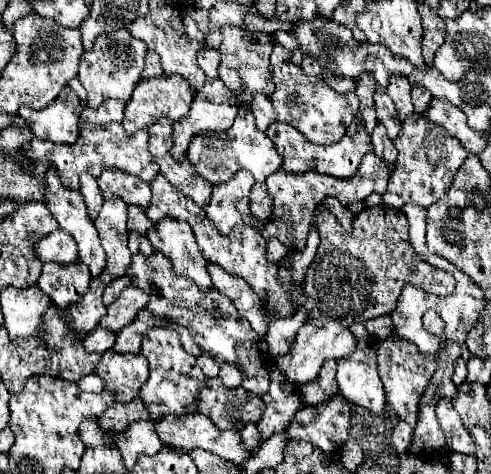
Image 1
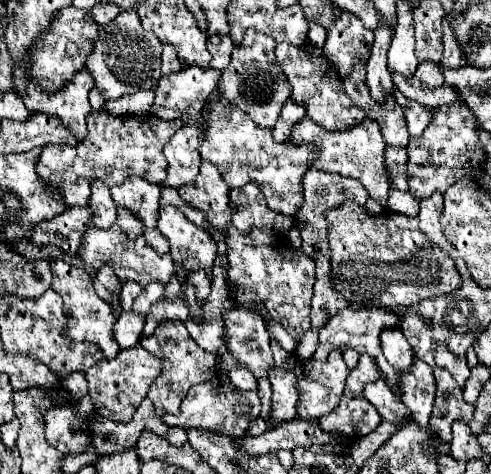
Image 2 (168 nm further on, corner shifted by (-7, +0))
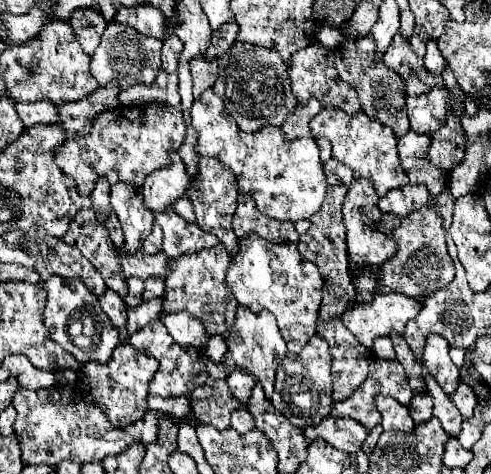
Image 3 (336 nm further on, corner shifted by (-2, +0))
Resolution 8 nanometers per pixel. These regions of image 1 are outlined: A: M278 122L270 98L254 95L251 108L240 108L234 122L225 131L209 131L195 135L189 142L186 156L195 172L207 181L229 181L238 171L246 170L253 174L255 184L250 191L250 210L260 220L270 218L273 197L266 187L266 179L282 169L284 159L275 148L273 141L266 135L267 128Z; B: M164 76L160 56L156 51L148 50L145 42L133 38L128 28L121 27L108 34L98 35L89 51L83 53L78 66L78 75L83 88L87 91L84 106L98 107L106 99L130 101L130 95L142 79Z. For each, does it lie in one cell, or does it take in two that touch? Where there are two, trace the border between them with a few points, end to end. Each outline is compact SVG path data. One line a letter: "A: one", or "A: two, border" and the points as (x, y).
A: two, border (250, 108), (255, 125), (265, 132)
B: two, border (148, 50), (144, 59), (144, 67), (141, 71), (142, 77)

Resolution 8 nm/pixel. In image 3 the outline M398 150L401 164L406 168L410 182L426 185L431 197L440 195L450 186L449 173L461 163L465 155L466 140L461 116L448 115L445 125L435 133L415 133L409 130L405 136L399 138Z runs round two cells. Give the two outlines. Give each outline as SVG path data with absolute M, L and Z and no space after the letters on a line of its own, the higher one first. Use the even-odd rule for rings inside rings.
M448 115L445 125L432 133L432 143L428 149L431 164L443 172L450 173L463 160L466 150L465 134L461 116Z
M409 130L405 136L399 138L398 150L410 182L426 185L431 197L436 197L449 188L451 175L431 164L428 159L431 143L432 133L415 133Z

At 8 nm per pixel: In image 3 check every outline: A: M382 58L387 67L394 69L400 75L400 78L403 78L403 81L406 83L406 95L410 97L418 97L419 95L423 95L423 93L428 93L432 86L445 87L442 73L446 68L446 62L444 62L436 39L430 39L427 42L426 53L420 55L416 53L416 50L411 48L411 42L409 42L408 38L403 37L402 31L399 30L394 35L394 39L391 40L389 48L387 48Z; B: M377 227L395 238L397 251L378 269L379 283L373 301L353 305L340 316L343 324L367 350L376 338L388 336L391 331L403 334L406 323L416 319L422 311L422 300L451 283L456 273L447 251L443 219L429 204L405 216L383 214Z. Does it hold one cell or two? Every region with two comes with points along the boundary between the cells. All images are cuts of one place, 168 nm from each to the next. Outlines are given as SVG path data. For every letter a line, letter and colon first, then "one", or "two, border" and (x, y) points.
A: two, border (423, 55), (424, 66), (431, 73), (441, 75)
B: two, border (377, 293), (389, 290), (414, 296), (421, 300)

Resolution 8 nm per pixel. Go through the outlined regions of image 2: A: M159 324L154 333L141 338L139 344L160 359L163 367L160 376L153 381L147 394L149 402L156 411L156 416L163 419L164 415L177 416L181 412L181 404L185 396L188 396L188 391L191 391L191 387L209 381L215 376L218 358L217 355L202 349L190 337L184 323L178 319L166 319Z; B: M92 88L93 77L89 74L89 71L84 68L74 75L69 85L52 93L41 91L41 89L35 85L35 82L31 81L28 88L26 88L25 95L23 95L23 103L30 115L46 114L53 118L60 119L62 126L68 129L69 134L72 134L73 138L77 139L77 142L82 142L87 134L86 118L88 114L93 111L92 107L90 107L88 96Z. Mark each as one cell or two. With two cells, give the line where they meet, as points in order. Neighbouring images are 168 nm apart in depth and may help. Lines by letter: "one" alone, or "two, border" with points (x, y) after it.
A: one
B: one

